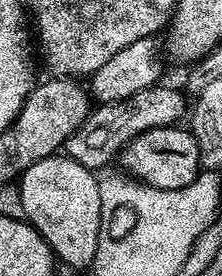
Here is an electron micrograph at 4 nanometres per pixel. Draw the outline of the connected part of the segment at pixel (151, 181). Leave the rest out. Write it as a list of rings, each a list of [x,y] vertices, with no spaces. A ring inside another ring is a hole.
[[[184,126],[170,128],[155,128],[146,130],[146,134],[138,134],[130,143],[126,144],[118,155],[118,164],[129,177],[135,178],[142,184],[152,188],[161,188],[178,192],[181,188],[190,186],[200,175],[200,151],[191,131]]]

